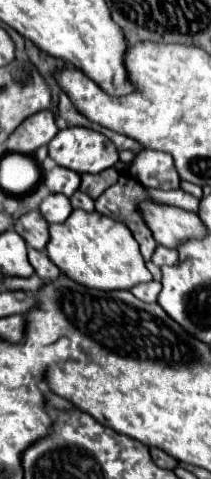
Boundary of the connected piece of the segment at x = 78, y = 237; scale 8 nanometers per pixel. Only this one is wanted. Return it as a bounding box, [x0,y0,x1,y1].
[45,209,151,291]

